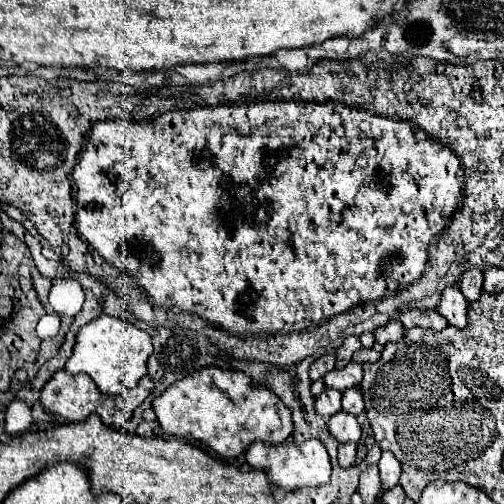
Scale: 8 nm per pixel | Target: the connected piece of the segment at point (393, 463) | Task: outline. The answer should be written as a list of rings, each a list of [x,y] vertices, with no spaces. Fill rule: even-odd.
[[[382,453],[380,461],[378,461],[378,469],[380,469],[380,483],[382,483],[382,491],[392,489],[394,485],[398,485],[400,479],[400,463],[394,455],[390,453]]]

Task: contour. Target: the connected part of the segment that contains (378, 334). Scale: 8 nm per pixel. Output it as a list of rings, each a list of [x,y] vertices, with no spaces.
[[[390,319],[386,325],[382,325],[374,331],[374,337],[380,345],[386,345],[390,341],[400,341],[404,337],[404,327],[398,319]]]

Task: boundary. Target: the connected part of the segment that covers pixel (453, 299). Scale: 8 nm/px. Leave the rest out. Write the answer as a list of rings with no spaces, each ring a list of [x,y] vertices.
[[[454,285],[442,291],[442,299],[436,311],[448,321],[448,325],[464,329],[466,327],[466,307],[468,307],[466,297],[462,297],[462,291]]]

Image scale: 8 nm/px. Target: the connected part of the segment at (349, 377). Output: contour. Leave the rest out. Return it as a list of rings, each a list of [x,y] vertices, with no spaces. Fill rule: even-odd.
[[[348,363],[342,369],[332,369],[332,373],[324,375],[324,385],[344,391],[350,387],[358,387],[362,381],[362,365],[360,363]]]

